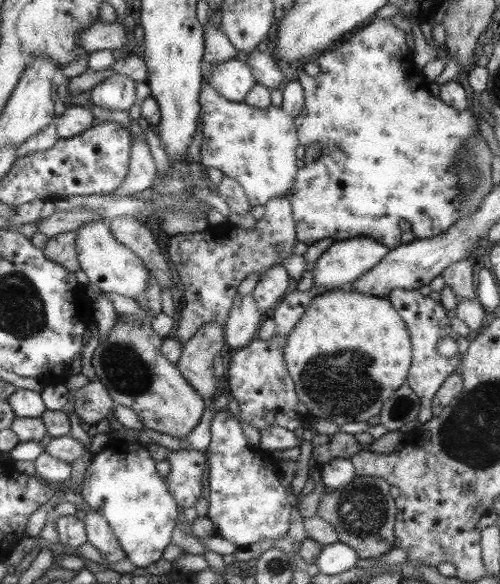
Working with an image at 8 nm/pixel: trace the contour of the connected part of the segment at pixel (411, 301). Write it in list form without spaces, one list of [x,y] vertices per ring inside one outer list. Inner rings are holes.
[[[393,289],[387,296],[391,306],[395,312],[407,324],[407,333],[409,334],[411,349],[413,351],[413,359],[406,377],[405,385],[409,387],[419,398],[420,410],[416,420],[420,423],[431,421],[433,418],[433,408],[431,402],[434,401],[434,394],[442,387],[458,366],[462,363],[463,355],[470,346],[469,338],[461,338],[457,332],[451,330],[449,326],[449,318],[443,310],[443,306],[439,306],[439,301],[431,300],[428,296],[421,296],[417,290]],[[449,337],[453,339],[458,346],[458,352],[453,357],[441,357],[436,352],[436,343],[441,338]]]

